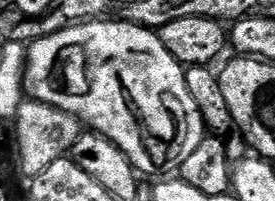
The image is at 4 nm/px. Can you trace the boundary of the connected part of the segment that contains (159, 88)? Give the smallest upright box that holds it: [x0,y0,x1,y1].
[24,18,208,176]

